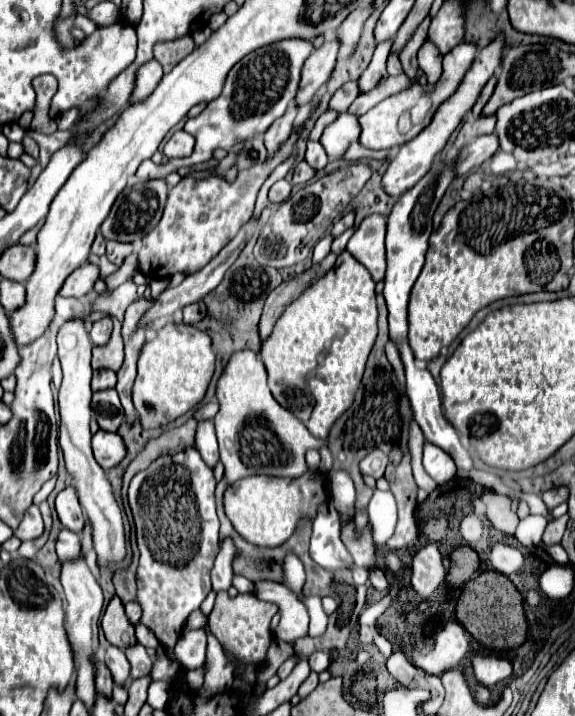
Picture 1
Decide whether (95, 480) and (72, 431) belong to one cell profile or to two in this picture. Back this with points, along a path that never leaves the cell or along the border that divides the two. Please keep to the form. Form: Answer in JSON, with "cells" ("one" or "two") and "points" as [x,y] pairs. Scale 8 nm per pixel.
{"cells":"one","points":[[96,479],[92,462]]}

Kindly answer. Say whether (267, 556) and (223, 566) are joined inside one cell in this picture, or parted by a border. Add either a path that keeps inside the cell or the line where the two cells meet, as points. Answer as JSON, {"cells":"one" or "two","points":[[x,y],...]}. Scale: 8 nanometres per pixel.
{"cells":"two","points":[[220,543],[228,538],[236,546],[238,554],[232,563],[233,574]]}

